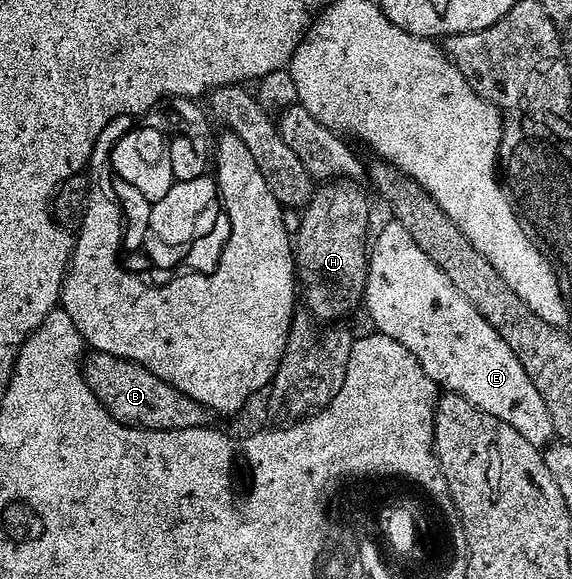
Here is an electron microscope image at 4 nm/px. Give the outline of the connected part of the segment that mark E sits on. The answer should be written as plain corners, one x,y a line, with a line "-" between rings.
388,219
381,227
380,234
377,237
375,234
371,242
368,282
362,305
365,310
368,308
368,317
376,324
373,325
375,332
385,333
390,339
402,343
402,347
406,347
406,351
418,359
422,371
426,371
426,375
430,375
437,386
449,393
462,395
472,405
494,415
502,423
510,423
510,427
514,427
514,431
521,433
532,445
544,447
553,440
550,411
546,411
546,403
538,387
534,387
514,351
510,351
496,328
460,294
450,279
446,279
444,272
431,261
426,251
415,245
409,231
395,219

